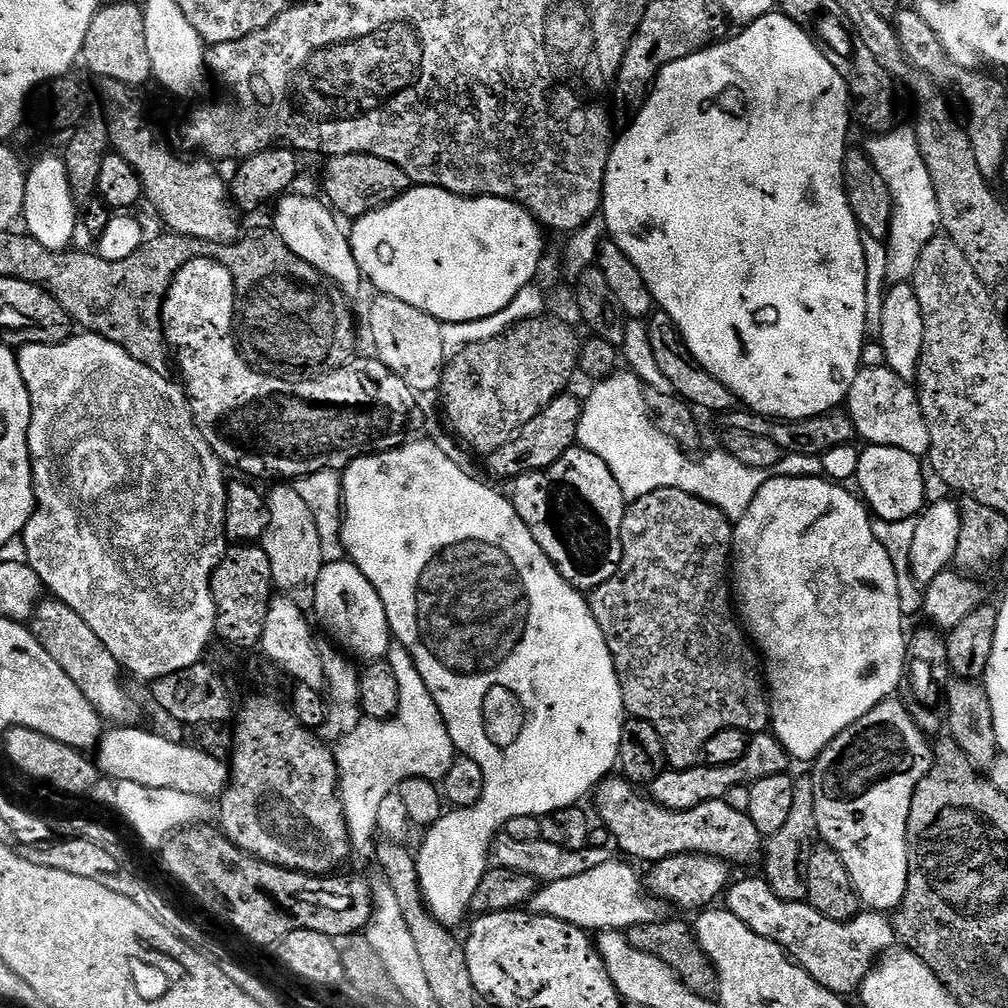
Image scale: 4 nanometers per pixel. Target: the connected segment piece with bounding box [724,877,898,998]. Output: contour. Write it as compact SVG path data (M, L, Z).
M763 877L735 881L725 891L724 906L760 937L783 948L822 987L845 998L859 993L865 978L898 940L893 921L885 913L864 910L853 920L831 920L807 902L782 900Z

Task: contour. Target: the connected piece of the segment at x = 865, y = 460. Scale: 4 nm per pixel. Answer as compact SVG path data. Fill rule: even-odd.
M870 444L861 451L854 484L860 487L859 495L875 519L902 522L917 519L924 511L924 468L920 464L923 464L921 457L906 454L906 450L894 446Z

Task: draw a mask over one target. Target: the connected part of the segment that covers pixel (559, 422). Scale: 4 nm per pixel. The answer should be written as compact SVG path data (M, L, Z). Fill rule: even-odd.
M572 395L555 396L550 406L543 408L533 420L526 422L520 435L506 442L506 446L487 453L489 474L512 482L517 476L524 476L527 472L542 472L554 466L554 462L558 462L558 458L566 454L566 450L573 448L577 443L576 431L579 428L582 400L581 397Z

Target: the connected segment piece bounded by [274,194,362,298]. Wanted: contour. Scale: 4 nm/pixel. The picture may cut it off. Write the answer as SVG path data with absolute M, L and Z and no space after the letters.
M284 194L279 197L280 205L276 208L276 224L274 231L290 246L298 258L310 262L328 277L335 287L344 293L345 297L353 298L360 292L362 277L360 267L352 253L350 240L342 236L337 229L333 209L323 199L312 197L300 197L293 194Z

